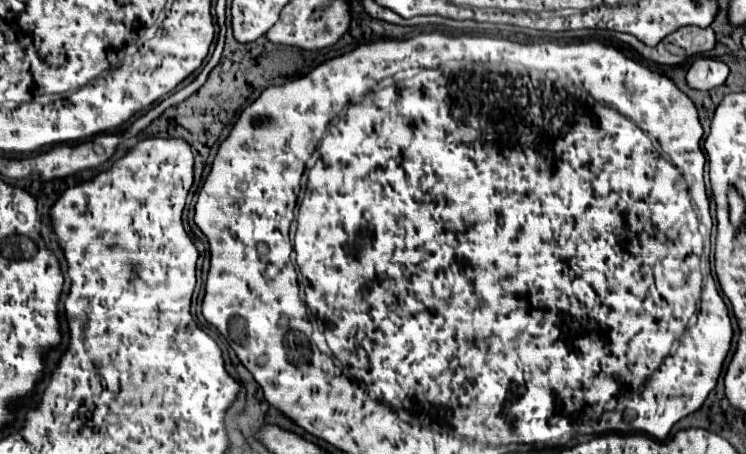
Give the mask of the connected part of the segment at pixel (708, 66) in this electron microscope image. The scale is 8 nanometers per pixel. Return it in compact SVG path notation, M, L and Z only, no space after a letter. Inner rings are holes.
M697 59L689 67L685 81L691 89L709 91L723 85L727 75L729 75L729 67L725 63L715 61L715 59Z

